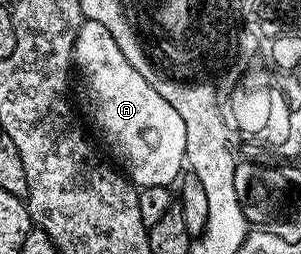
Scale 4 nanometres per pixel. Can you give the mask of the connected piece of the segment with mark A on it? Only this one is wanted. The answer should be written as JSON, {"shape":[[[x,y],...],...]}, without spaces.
{"shape":[[[85,20],[80,26],[74,39],[72,60],[75,72],[80,72],[88,84],[92,117],[104,132],[113,155],[120,160],[119,168],[137,187],[171,186],[181,176],[180,168],[186,165],[186,123],[182,123],[182,115],[134,71],[113,36],[101,24]]]}

